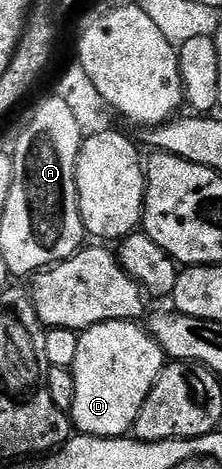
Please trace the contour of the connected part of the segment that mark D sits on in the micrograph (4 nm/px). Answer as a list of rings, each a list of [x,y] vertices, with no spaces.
[[[104,321],[84,330],[79,336],[79,351],[75,351],[73,378],[75,379],[75,403],[71,410],[71,421],[82,434],[91,437],[124,437],[130,432],[167,358],[159,343],[149,334],[148,328],[137,321]]]

